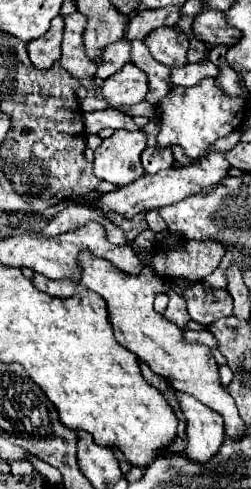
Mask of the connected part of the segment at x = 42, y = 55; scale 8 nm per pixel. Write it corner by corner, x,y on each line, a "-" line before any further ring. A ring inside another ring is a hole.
56,16
52,20
50,30
42,38
28,42
26,48
28,48
28,56
30,56
30,62
34,68
50,70
54,66
54,62
60,60
60,56
62,56
62,30
64,30
64,18

